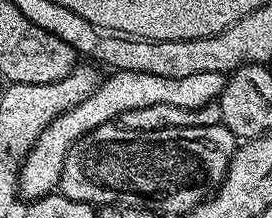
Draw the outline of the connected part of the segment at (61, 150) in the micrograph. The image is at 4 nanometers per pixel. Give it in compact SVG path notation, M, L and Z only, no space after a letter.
M115 70L107 75L100 79L97 90L93 90L85 102L73 106L73 110L65 110L65 114L53 118L53 122L41 130L41 138L37 138L37 142L28 150L19 168L19 196L25 198L24 201L40 200L58 189L61 170L65 170L65 158L76 140L85 133L102 124L118 121L125 110L141 110L145 106L178 106L181 110L197 110L206 104L216 103L225 90L228 77L228 73L218 72L164 78L162 74L141 74L141 70Z

